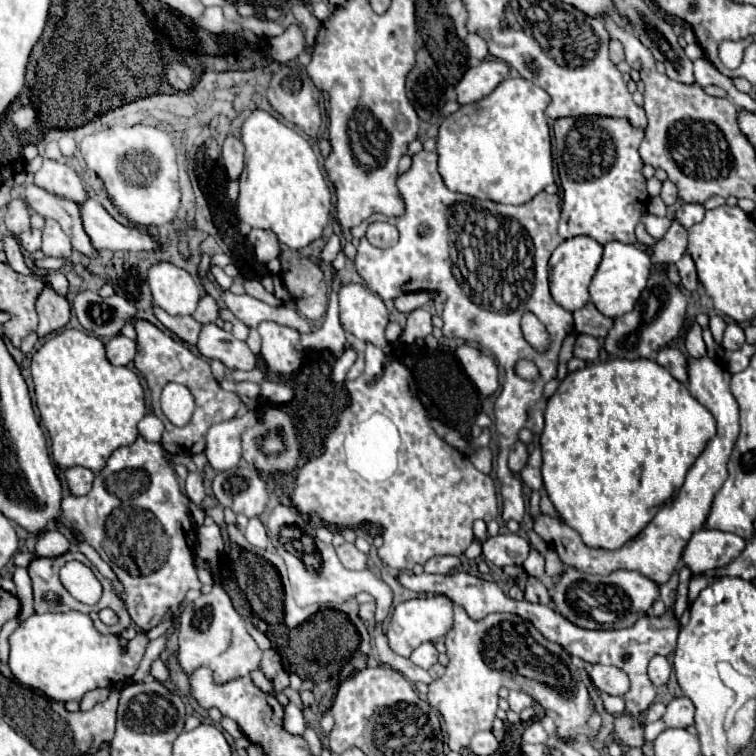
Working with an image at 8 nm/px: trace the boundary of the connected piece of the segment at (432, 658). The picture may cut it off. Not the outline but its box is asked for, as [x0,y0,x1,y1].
[409,642,437,670]

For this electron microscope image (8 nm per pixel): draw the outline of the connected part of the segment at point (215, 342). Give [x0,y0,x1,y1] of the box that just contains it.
[197,324,257,370]

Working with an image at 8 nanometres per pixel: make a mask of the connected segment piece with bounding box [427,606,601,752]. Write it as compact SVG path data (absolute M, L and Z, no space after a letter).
M455 606L455 626L447 634L445 648L449 656L447 672L429 686L427 700L445 720L451 750L467 748L475 732L491 730L498 710L497 690L501 686L533 696L545 714L555 720L557 738L567 740L569 732L587 738L597 734L601 718L593 708L577 666L573 666L563 646L549 642L529 620L517 614L489 614L475 622L461 606Z

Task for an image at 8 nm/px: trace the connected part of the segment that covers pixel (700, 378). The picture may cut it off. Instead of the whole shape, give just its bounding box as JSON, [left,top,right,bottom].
[535,356,739,584]

